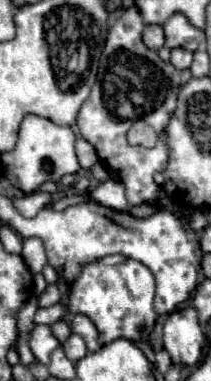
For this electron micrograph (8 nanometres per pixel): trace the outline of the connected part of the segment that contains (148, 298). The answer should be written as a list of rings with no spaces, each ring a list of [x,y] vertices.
[[[109,255],[87,263],[81,269],[81,275],[69,285],[67,309],[71,313],[83,313],[93,319],[101,345],[109,345],[119,337],[129,341],[145,341],[153,333],[157,319],[153,311],[153,295],[155,279],[145,265],[123,255]]]

